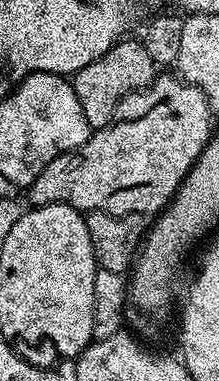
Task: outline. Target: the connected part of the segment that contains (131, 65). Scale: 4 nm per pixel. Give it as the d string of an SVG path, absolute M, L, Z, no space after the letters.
M123 39L111 47L100 59L88 63L79 73L73 74L72 84L76 99L84 110L84 119L88 119L91 130L104 127L115 116L119 103L130 94L147 89L156 76L156 66L151 55L145 50L143 42L136 39Z

